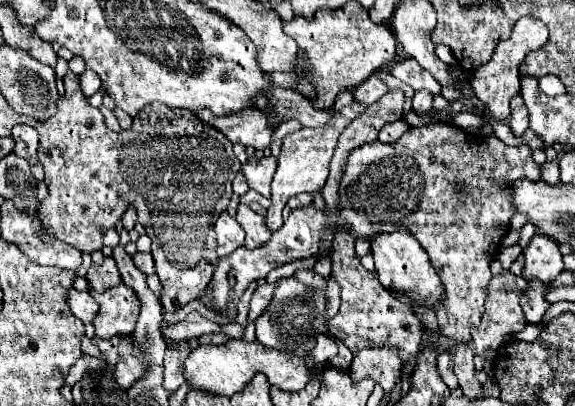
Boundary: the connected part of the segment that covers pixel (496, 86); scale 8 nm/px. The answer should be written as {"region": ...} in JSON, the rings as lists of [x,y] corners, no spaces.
{"region":[[[522,17],[516,21],[510,39],[500,41],[492,59],[484,65],[480,65],[476,71],[470,73],[470,85],[476,93],[476,97],[490,109],[492,117],[498,121],[504,121],[510,115],[510,99],[520,93],[520,79],[518,79],[518,67],[524,61],[528,51],[540,49],[548,41],[548,27],[534,17]]]}

